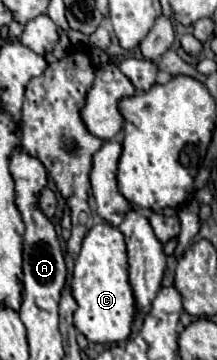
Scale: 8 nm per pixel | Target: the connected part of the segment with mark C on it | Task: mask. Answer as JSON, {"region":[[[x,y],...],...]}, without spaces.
{"region":[[[95,224],[87,232],[81,252],[75,260],[71,288],[79,306],[73,314],[75,328],[83,332],[89,342],[113,344],[123,342],[131,336],[137,308],[133,288],[129,284],[125,236],[117,228],[107,224]]]}

